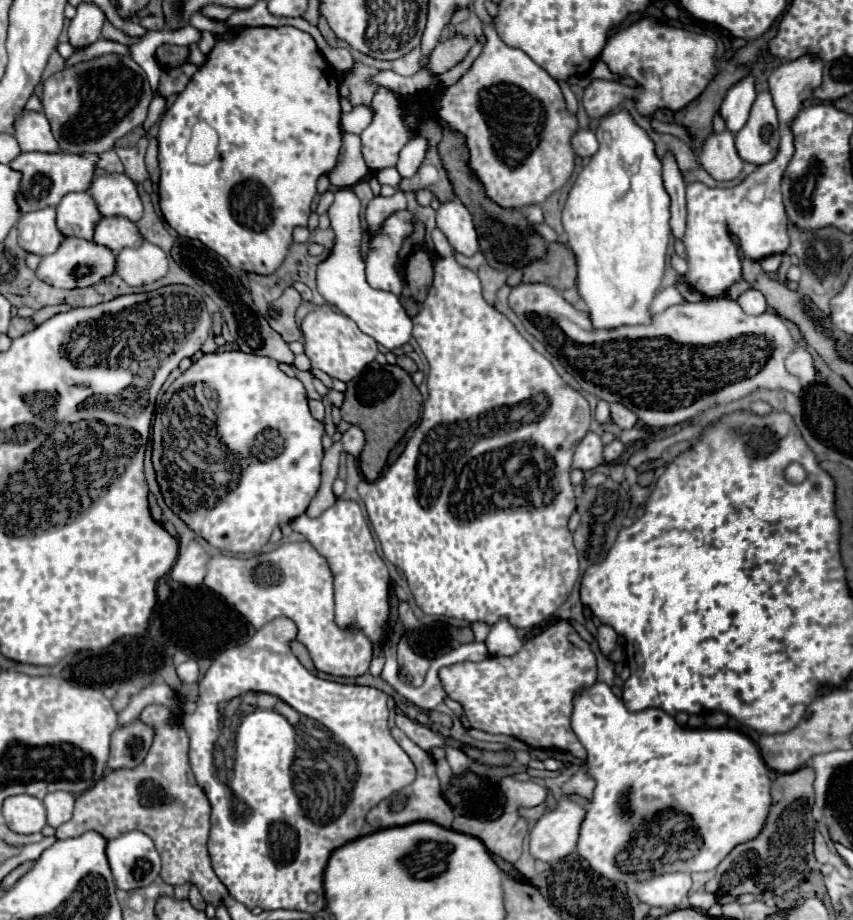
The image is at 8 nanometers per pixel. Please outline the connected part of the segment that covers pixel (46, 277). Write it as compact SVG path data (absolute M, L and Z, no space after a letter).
M66 238L58 252L44 256L40 266L36 268L36 274L40 280L48 282L54 288L84 288L98 282L98 278L112 276L116 272L116 254L96 244L94 240L82 240L82 238Z

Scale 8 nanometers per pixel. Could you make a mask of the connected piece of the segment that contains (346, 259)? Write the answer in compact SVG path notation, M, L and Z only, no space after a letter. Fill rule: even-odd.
M342 188L334 192L334 204L328 210L332 230L334 230L334 246L326 260L318 264L318 292L324 300L338 308L342 314L352 318L362 332L372 336L378 344L394 350L406 344L412 336L412 318L406 314L400 298L392 292L376 290L366 280L366 262L362 256L362 224L360 224L360 200L350 188Z

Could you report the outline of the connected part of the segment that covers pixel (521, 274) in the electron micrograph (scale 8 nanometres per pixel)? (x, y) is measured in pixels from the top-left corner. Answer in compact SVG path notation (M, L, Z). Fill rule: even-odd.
M550 244L548 258L536 260L526 268L514 270L508 276L508 286L514 288L522 282L528 284L542 282L562 292L568 288L568 284L574 284L574 276L576 276L576 268L574 268L574 254L570 252L570 248L564 244Z

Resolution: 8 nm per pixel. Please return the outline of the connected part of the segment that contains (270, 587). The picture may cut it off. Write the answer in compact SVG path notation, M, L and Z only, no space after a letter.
M286 542L278 546L272 552L258 554L252 558L236 558L236 556L214 556L208 562L208 574L204 578L204 584L220 594L230 606L234 606L256 630L264 624L272 622L274 618L286 616L290 618L298 628L298 642L302 642L314 666L330 676L342 676L342 678L356 678L370 670L374 646L366 634L352 628L340 628L334 620L334 574L330 570L328 560L310 544L310 542Z

